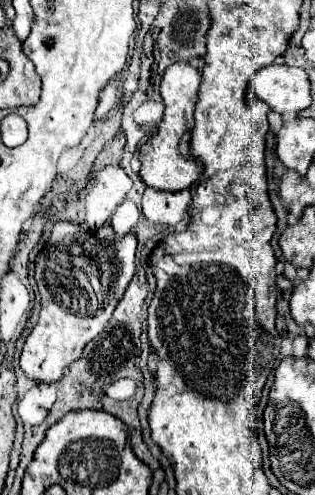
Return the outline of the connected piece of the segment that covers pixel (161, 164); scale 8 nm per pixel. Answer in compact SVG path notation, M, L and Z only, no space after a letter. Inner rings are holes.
M175 62L171 64L161 80L161 98L165 102L165 114L157 126L155 136L151 136L145 144L139 146L141 154L141 178L147 186L155 190L169 190L177 192L183 188L189 188L199 180L203 166L189 154L187 148L179 148L179 142L183 134L187 134L193 128L193 110L197 100L197 90L201 84L201 72L195 70L189 62Z

